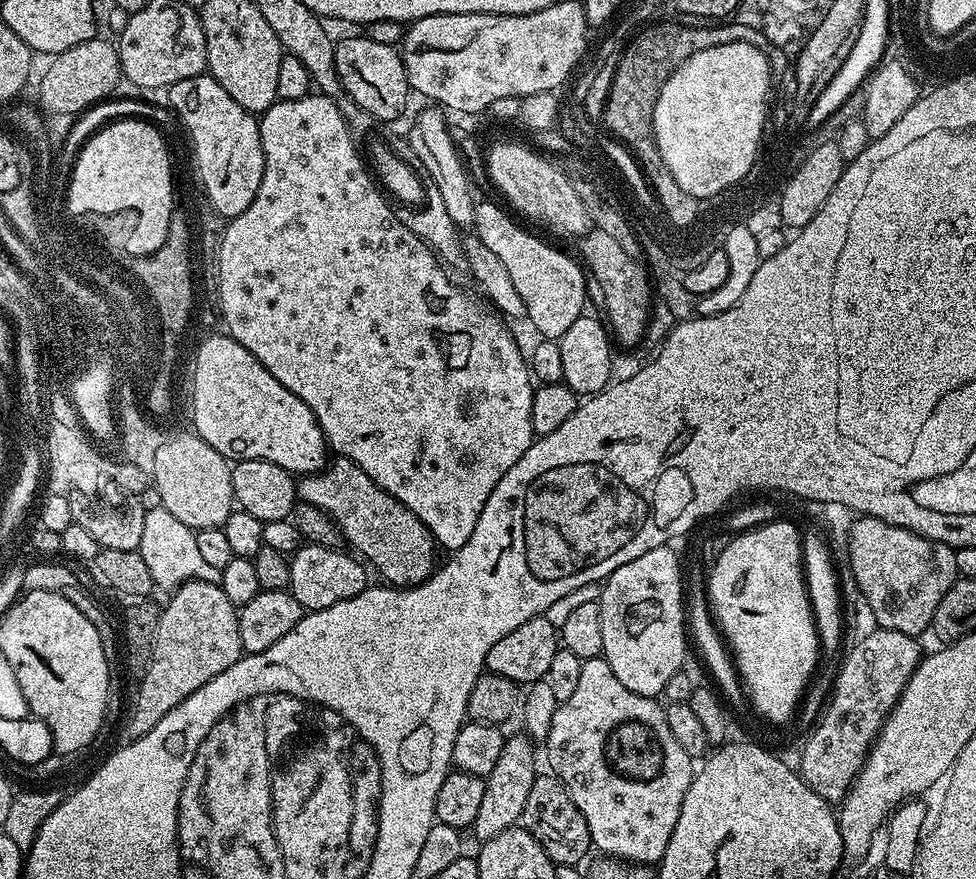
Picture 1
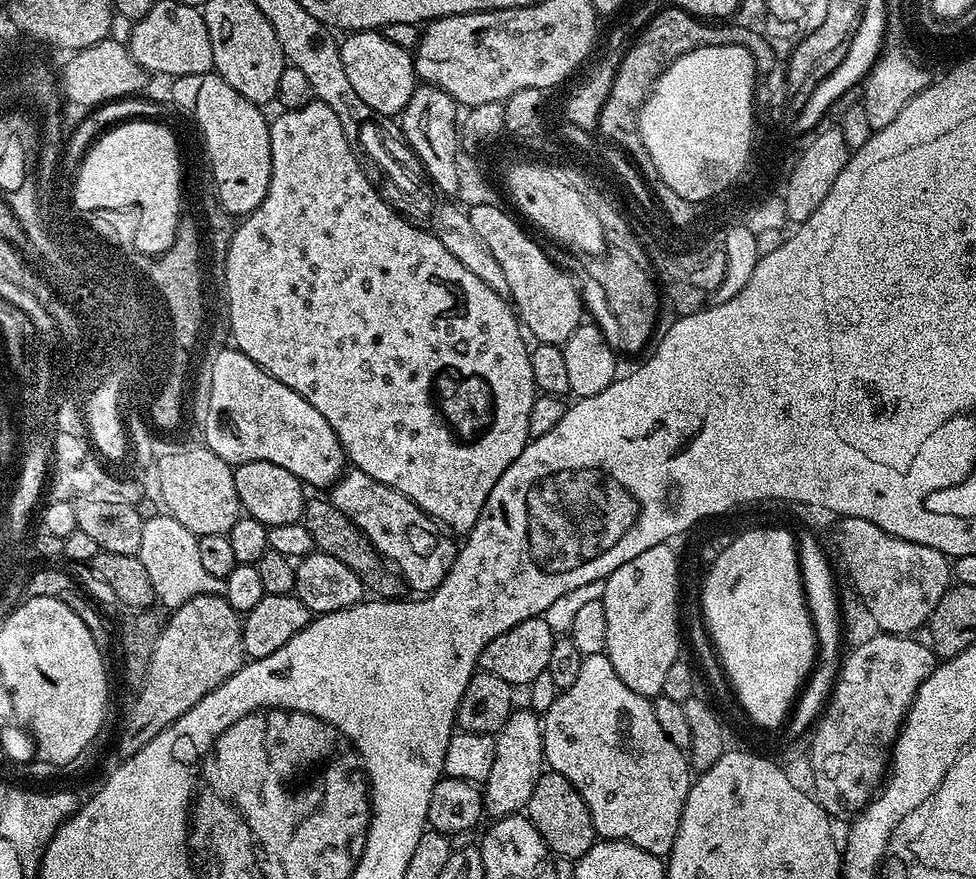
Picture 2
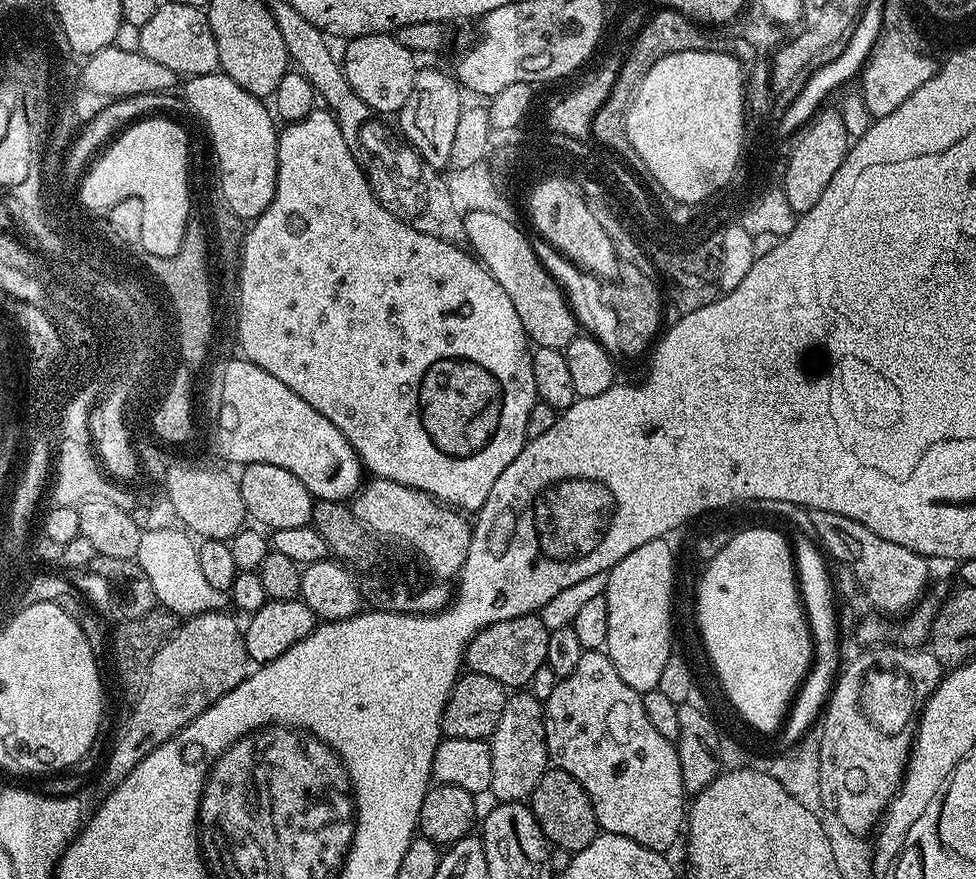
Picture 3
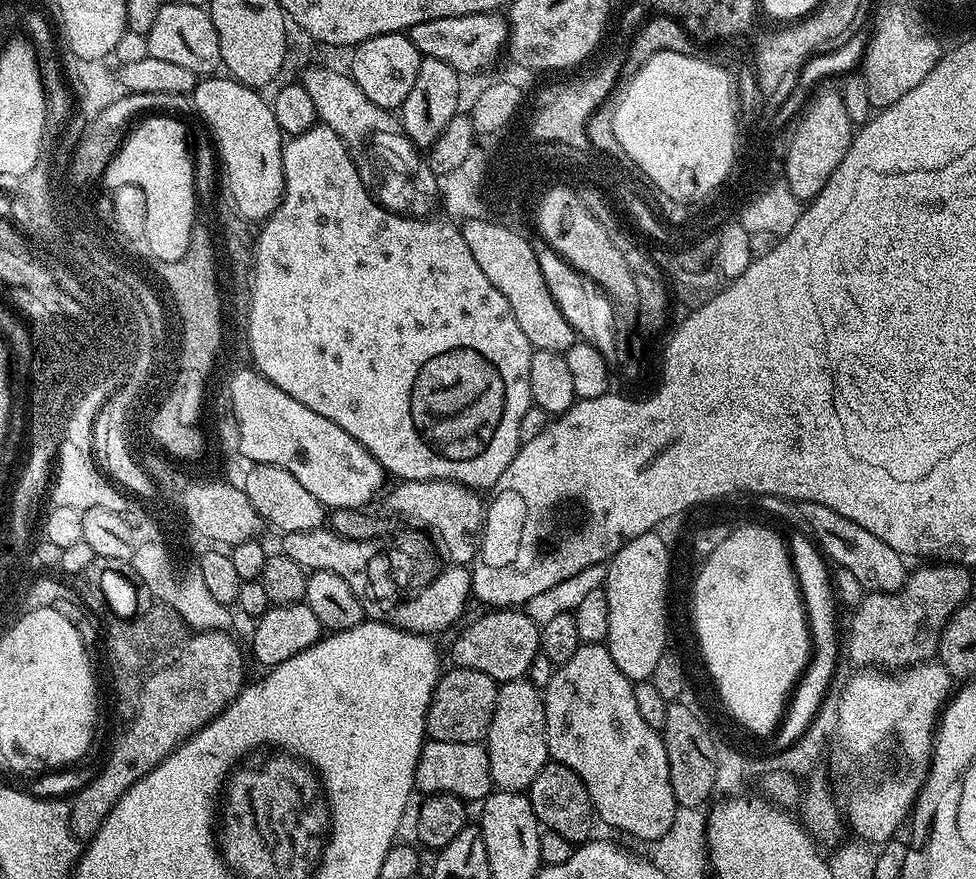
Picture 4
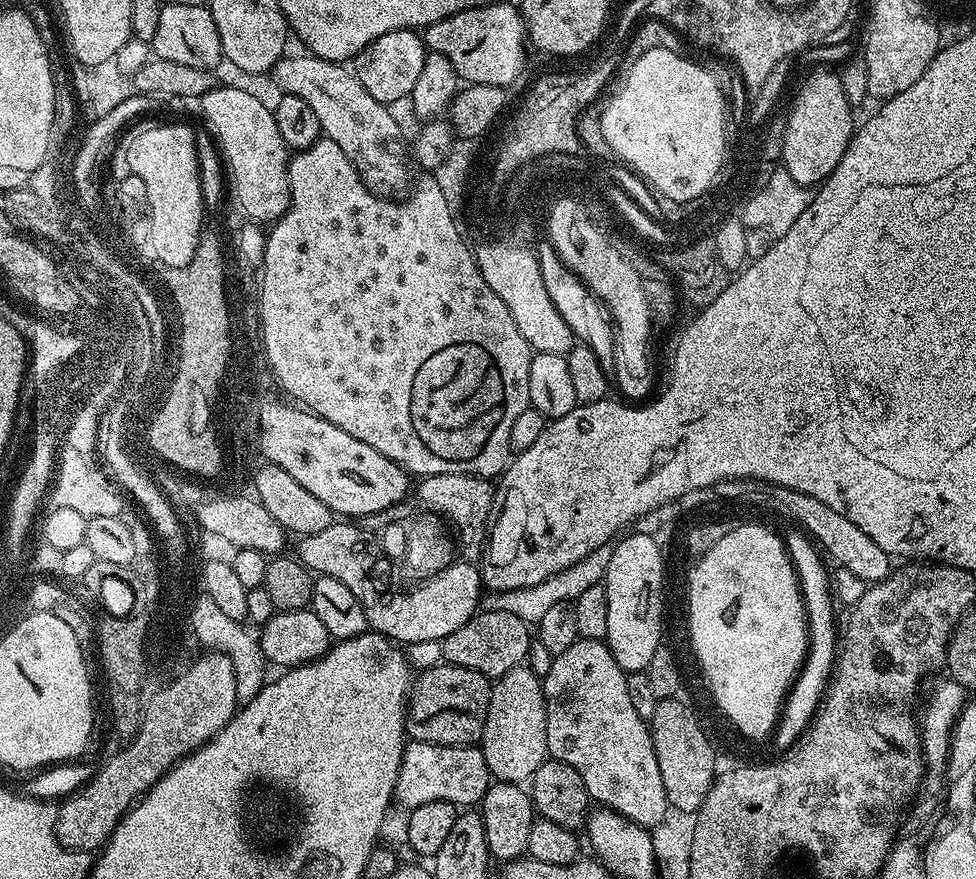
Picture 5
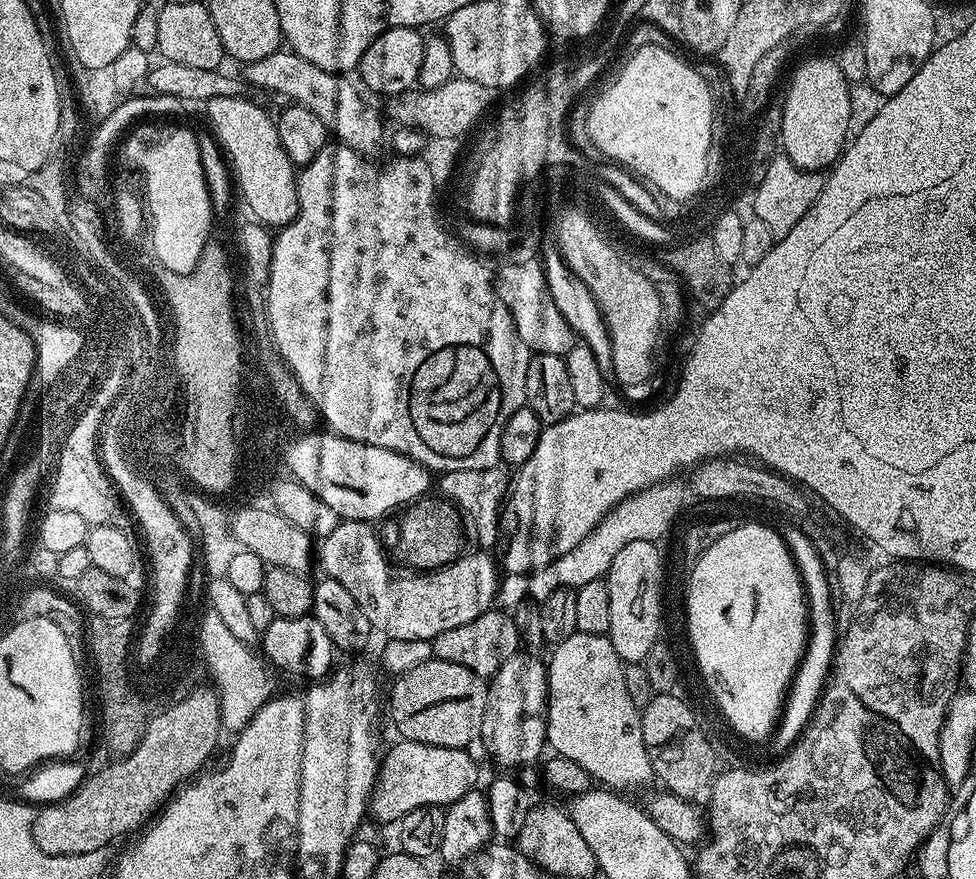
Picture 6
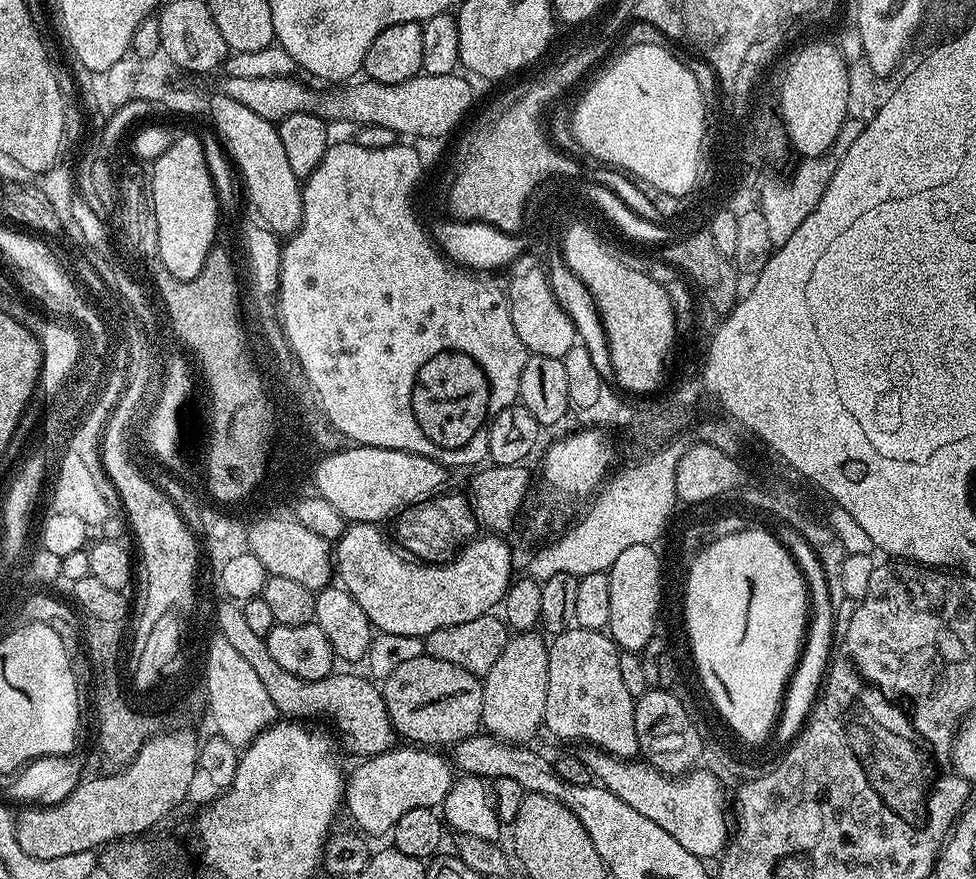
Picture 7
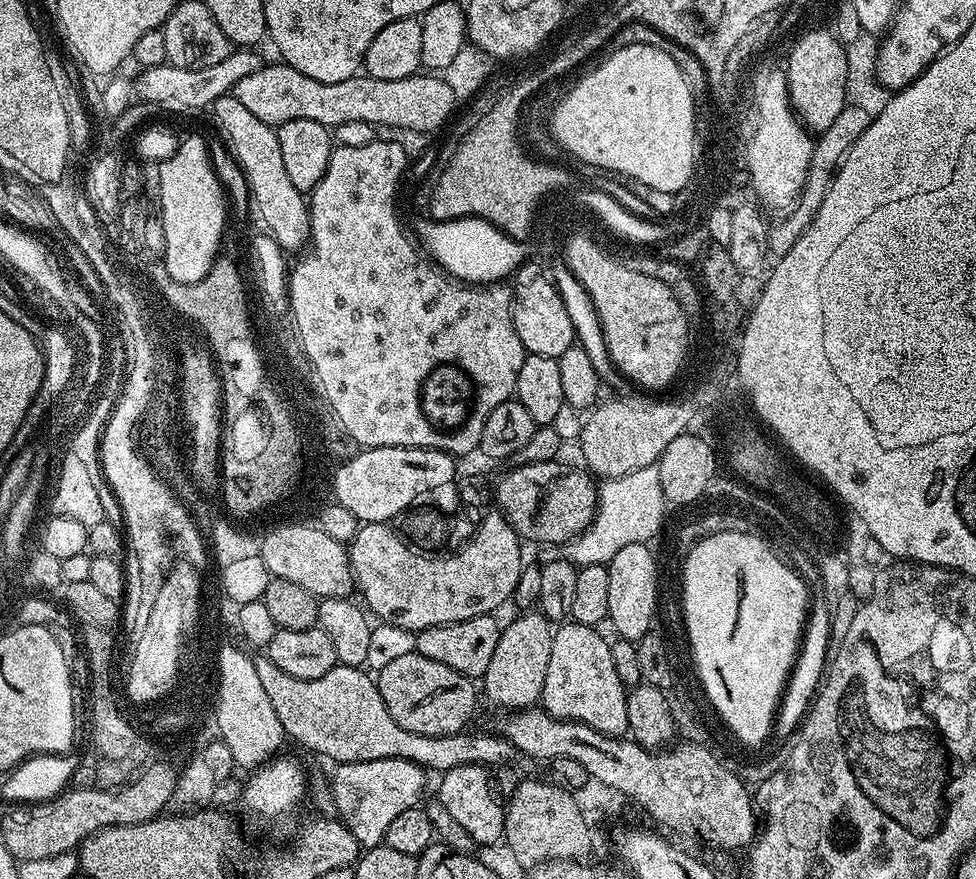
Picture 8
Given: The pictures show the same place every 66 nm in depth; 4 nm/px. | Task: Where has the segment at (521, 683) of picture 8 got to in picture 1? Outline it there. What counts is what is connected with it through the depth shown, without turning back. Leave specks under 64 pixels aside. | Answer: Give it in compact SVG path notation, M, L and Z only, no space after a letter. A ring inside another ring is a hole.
M509 735L502 746L502 755L499 756L494 770L484 782L482 803L478 809L478 818L474 825L474 833L480 842L485 842L502 834L507 828L513 827L522 814L522 806L526 806L526 797L530 795L530 786L534 786L538 769L536 769L536 752L533 741L527 735Z

